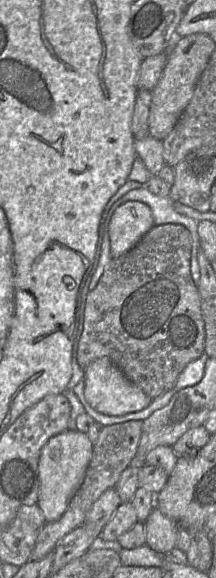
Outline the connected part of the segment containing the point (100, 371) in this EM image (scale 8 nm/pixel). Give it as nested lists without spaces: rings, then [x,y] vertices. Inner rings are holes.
[[[98,358],[84,369],[84,395],[97,412],[121,416],[146,408],[153,399],[133,384],[108,358]]]

